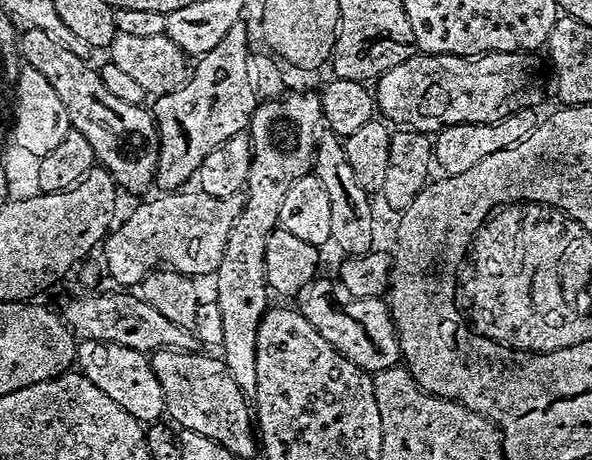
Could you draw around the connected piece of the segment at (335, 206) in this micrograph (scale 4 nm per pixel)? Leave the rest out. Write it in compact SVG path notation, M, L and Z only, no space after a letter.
M325 131L316 142L316 158L314 175L326 186L326 194L330 194L330 230L332 240L340 243L348 254L364 254L372 244L372 204L370 193L354 178L354 170L350 162L346 162L344 145L341 137Z

